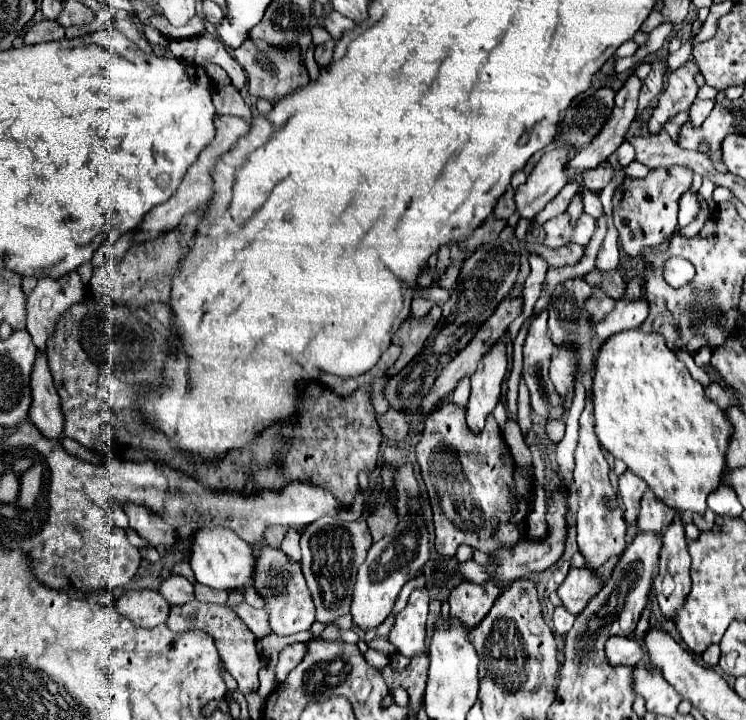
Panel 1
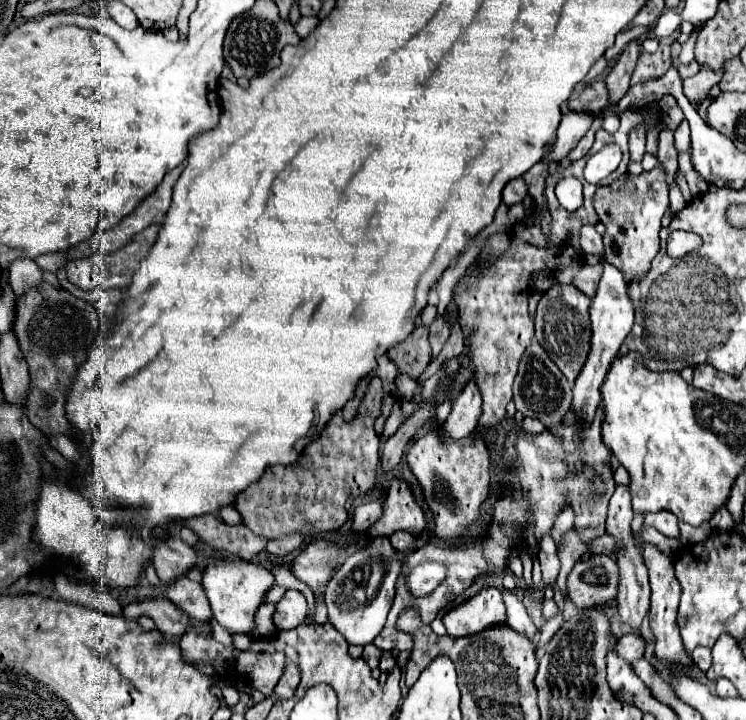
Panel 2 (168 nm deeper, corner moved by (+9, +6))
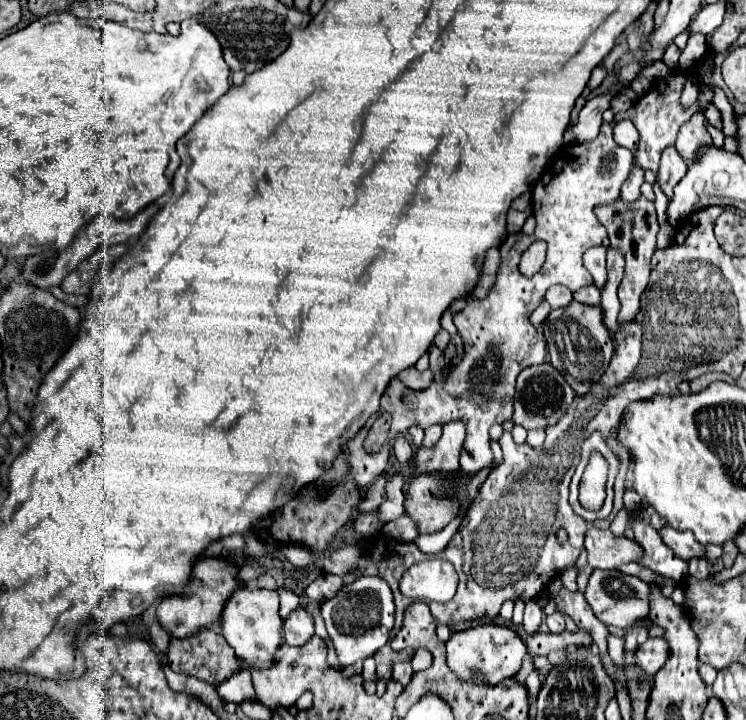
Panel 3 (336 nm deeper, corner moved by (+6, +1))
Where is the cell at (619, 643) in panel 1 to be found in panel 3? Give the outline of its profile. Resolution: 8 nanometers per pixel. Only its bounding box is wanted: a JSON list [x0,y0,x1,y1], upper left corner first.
[636,638,670,676]

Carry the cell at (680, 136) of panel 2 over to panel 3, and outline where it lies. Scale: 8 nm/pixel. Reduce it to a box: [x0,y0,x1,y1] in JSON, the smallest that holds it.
[656,146,686,198]

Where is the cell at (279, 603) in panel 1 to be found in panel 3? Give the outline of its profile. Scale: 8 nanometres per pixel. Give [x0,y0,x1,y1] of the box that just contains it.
[284,606,314,646]

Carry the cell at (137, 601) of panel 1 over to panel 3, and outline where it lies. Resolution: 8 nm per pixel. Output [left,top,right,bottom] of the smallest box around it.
[166,630,240,686]

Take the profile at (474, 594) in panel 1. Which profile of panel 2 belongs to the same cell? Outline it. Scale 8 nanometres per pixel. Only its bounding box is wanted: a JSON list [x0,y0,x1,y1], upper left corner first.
[443,585,507,637]

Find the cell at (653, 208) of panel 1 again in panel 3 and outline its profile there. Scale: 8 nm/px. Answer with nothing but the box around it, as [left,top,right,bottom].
[596,196,658,324]

